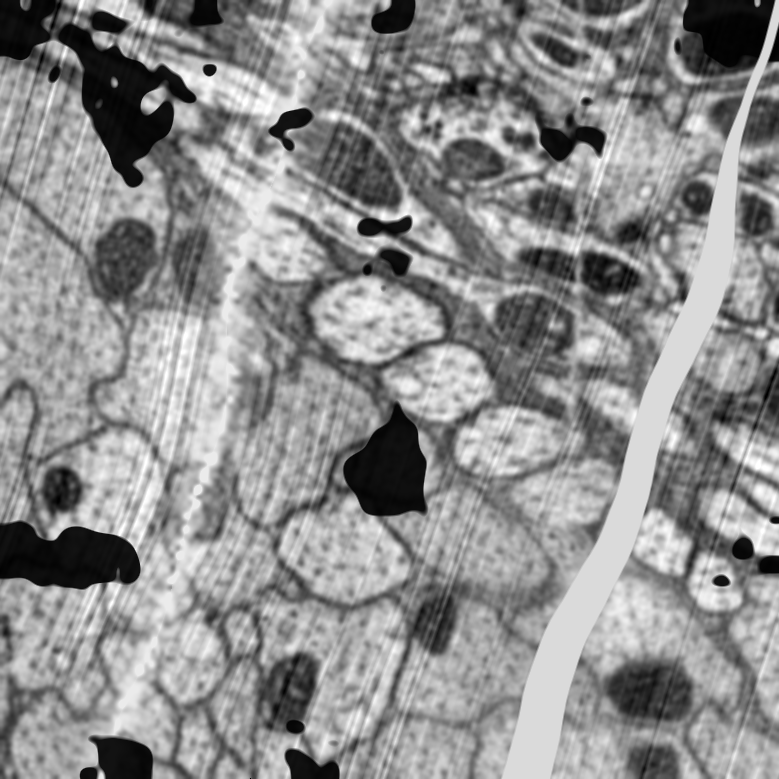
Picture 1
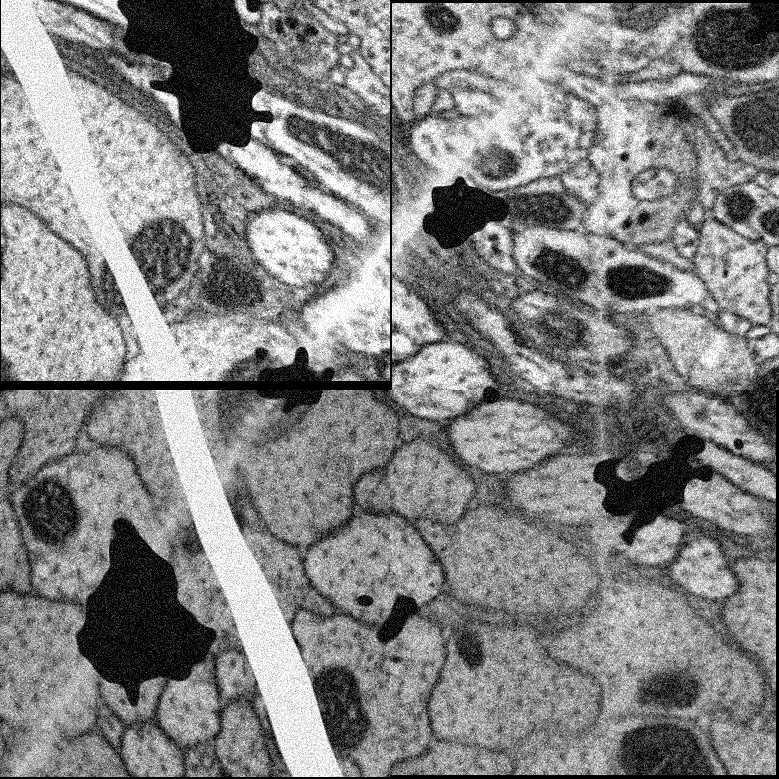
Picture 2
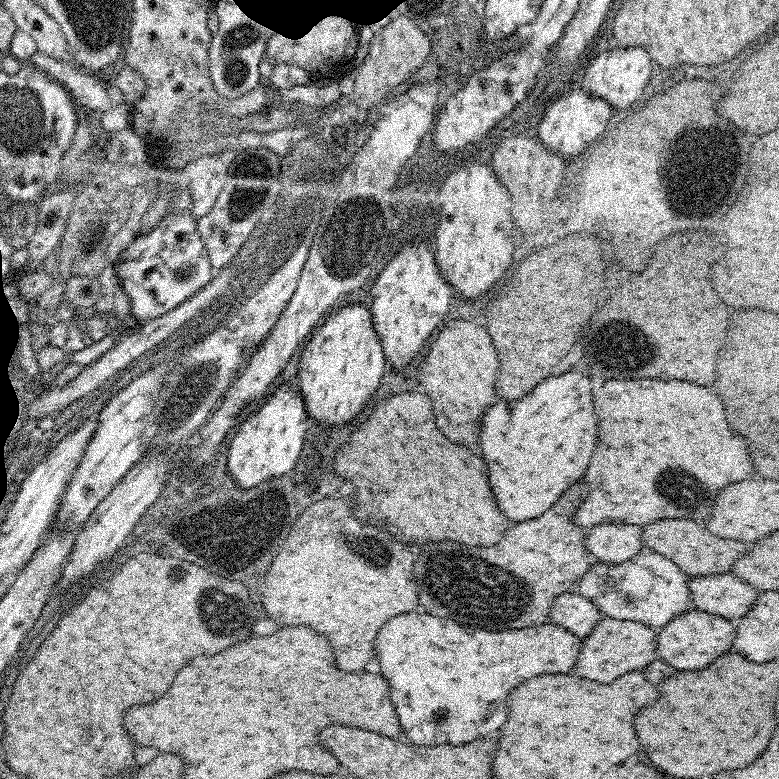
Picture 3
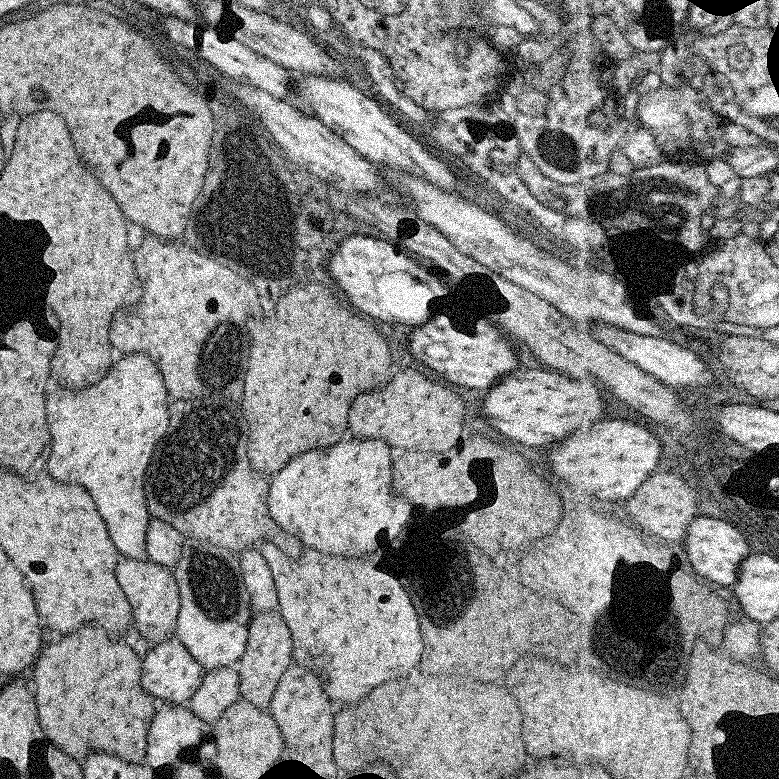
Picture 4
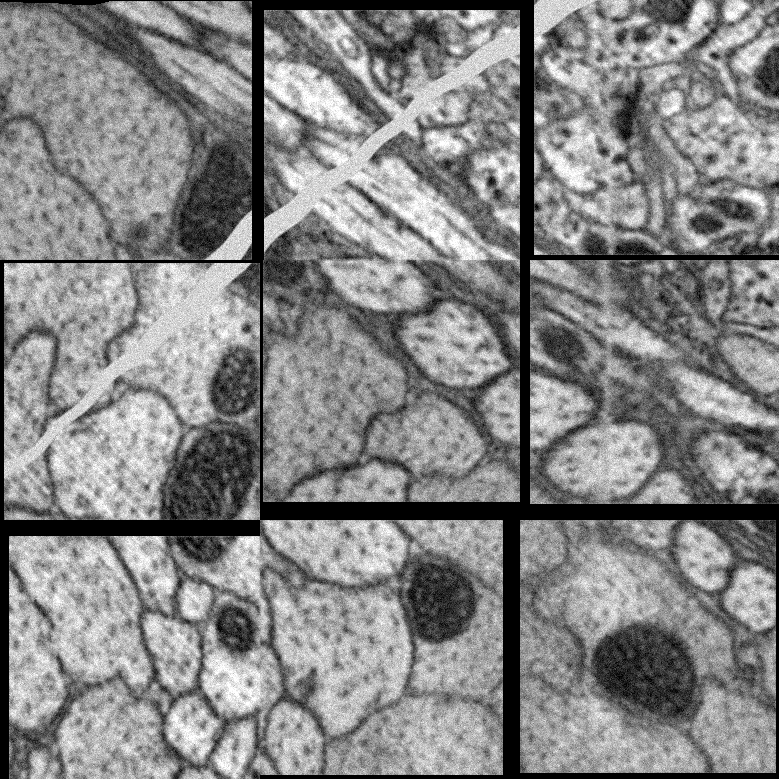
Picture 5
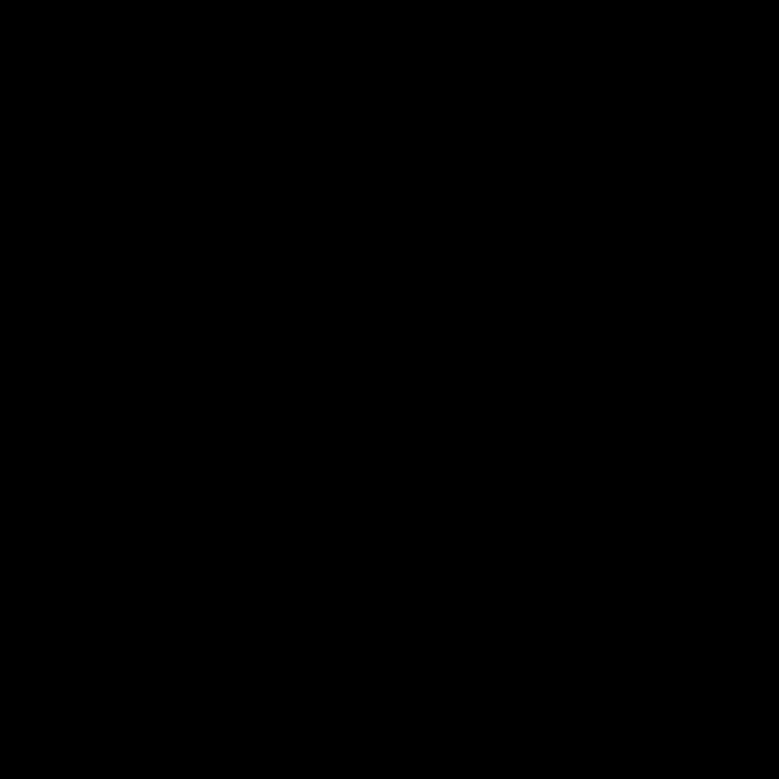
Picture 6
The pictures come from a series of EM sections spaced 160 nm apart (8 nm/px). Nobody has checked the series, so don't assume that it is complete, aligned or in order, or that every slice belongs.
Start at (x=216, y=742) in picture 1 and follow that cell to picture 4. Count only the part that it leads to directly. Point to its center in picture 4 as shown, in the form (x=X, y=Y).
(x=218, y=690)

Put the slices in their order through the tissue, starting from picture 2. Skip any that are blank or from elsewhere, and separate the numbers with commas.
2, 1, 3, 5, 4

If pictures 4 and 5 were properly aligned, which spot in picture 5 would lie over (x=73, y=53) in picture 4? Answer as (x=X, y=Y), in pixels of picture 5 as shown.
(x=51, y=36)

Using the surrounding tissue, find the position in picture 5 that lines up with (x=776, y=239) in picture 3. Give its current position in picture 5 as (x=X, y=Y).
(x=578, y=764)

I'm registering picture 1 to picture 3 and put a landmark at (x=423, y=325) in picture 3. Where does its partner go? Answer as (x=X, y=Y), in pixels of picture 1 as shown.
(x=447, y=401)

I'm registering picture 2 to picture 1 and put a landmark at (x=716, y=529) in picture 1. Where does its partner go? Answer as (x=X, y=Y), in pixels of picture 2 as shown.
(x=724, y=515)

